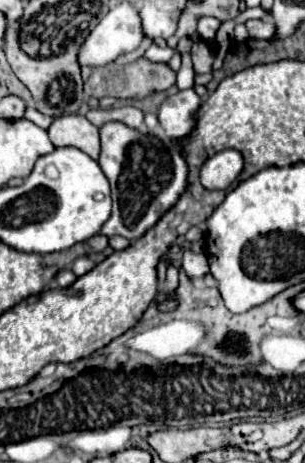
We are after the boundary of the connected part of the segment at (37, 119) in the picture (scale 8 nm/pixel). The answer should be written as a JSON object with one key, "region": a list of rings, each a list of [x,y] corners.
{"region":[[[27,105],[25,107],[25,115],[23,115],[27,121],[31,121],[31,123],[35,123],[35,125],[39,125],[39,127],[43,127],[43,129],[47,129],[49,125],[51,125],[51,117],[47,117],[47,115],[43,115],[43,113],[39,113],[39,111],[35,111],[35,107],[31,107],[31,105]]]}

